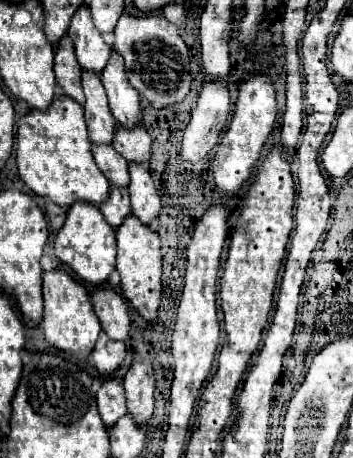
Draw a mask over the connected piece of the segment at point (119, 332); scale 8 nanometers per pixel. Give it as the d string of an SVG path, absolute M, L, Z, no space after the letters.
M100 285L92 291L92 305L102 323L102 329L112 339L128 339L130 315L124 297L110 285Z

